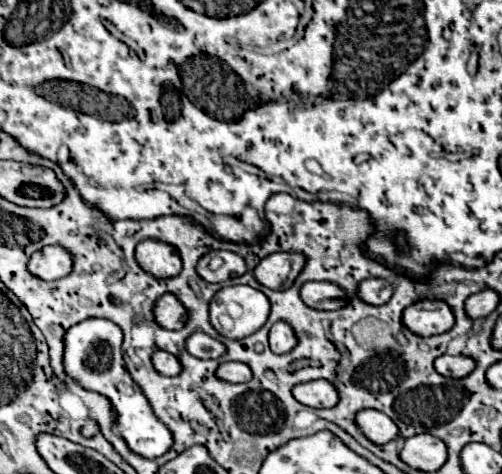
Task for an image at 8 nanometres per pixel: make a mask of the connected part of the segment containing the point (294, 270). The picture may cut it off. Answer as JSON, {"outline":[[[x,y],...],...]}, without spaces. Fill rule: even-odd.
{"outline":[[[276,252],[260,260],[260,264],[254,268],[254,276],[262,286],[270,290],[286,290],[294,284],[304,262],[306,260],[302,254]]]}

